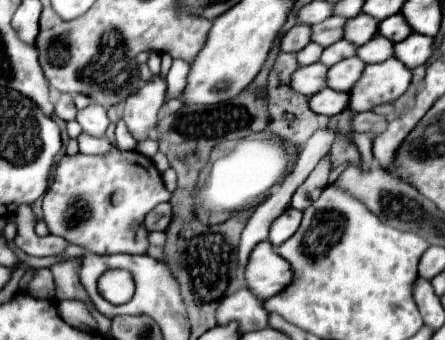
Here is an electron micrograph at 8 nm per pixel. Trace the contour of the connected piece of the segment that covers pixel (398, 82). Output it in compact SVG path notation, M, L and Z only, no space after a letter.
M388 59L384 63L368 65L350 89L350 109L370 111L376 105L392 103L406 93L412 81L412 71L398 59Z

